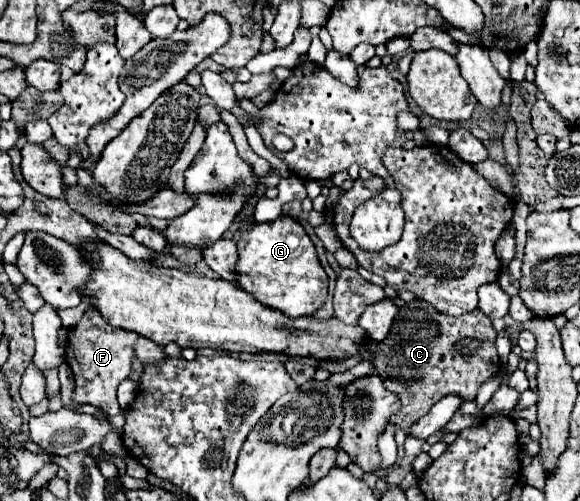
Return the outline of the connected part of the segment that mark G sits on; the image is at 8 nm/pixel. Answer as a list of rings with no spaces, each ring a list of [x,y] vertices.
[[[279,216],[273,222],[257,224],[237,244],[239,250],[239,280],[245,292],[253,294],[261,304],[275,310],[283,310],[285,316],[313,316],[327,300],[329,278],[319,262],[315,244],[307,236],[305,228],[291,216]]]

